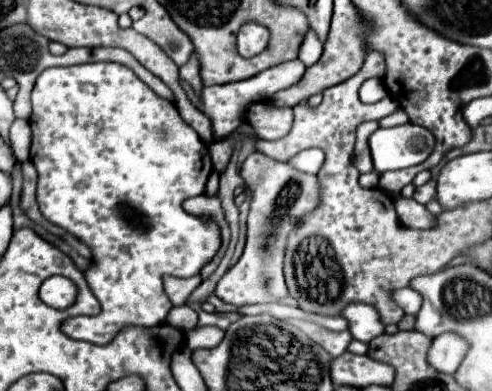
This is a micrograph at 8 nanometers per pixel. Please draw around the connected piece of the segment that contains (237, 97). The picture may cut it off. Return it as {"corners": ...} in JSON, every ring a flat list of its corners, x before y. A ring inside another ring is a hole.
{"corners":[[291,60,291,62,283,62,275,68,267,68,265,72,261,72,261,74,249,78,249,80,243,80,243,82,231,82,231,84,203,88,201,104,203,104,203,112,207,114,207,118,213,124,213,132,217,136,233,134,237,130,237,126,243,122,245,110,249,108,249,104,255,104,259,100,269,100,275,92,285,90,287,86,293,86,295,82,299,82,303,74,305,74,303,62,301,60]]}

